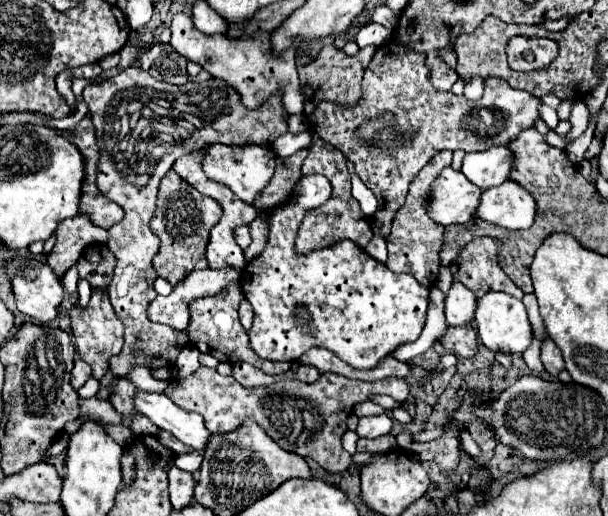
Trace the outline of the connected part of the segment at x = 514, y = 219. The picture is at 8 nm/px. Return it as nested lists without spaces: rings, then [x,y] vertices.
[[[507,180],[501,186],[493,186],[493,188],[483,190],[483,196],[481,196],[481,202],[479,202],[479,208],[477,208],[475,216],[485,220],[485,222],[509,228],[509,230],[523,230],[523,228],[529,228],[533,224],[535,200],[519,184]]]

